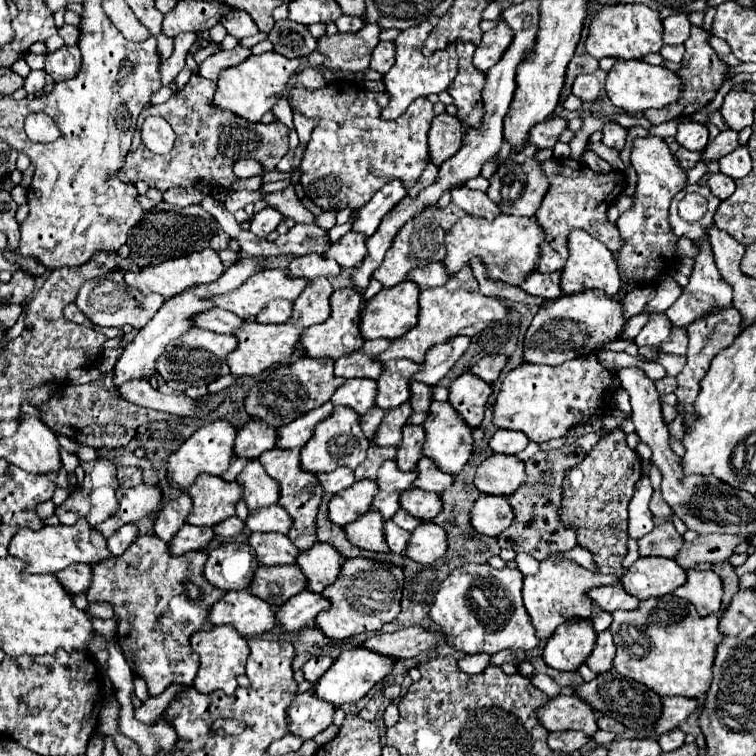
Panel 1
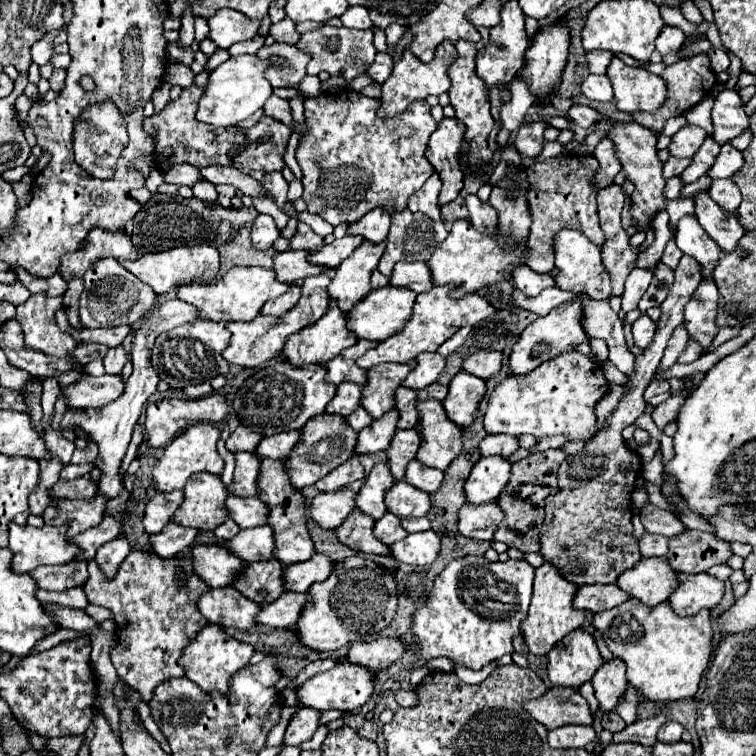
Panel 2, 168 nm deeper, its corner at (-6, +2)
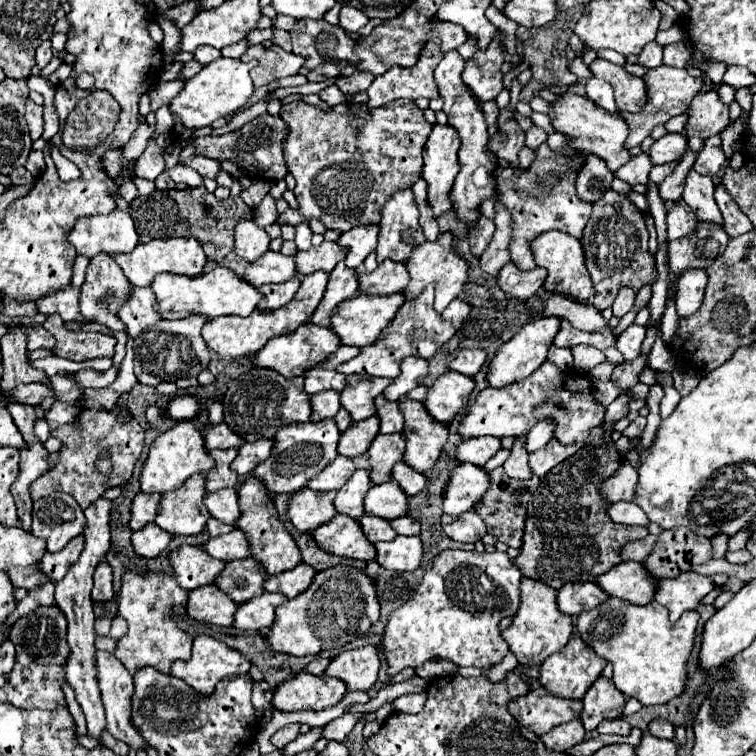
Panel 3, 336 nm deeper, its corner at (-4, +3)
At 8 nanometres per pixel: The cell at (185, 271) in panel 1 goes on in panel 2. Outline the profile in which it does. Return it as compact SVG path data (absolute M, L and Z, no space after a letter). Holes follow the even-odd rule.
M193 245L193 247L173 247L173 249L167 249L165 253L145 253L137 261L121 259L119 263L137 279L153 287L157 295L163 295L167 291L173 291L177 285L215 281L219 271L219 253L211 245Z

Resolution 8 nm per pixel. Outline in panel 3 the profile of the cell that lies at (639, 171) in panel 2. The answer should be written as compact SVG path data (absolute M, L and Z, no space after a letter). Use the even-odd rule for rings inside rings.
M563 94L561 100L553 102L553 112L549 114L553 126L557 132L567 134L573 138L573 146L585 154L595 152L599 158L605 160L607 168L611 172L617 172L621 166L625 166L631 160L631 152L625 148L625 140L629 136L629 126L623 120L619 112L607 112L593 104L589 98L577 96L577 94Z

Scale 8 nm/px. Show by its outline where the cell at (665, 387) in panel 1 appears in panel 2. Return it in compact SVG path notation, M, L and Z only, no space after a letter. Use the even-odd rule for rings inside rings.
M651 381L649 383L649 387L645 389L645 399L651 399L651 397L655 397L655 395L659 395L659 393L667 393L669 391L669 383L667 381Z

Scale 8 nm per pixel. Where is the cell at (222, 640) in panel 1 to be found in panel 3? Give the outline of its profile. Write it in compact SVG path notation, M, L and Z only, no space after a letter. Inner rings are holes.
M201 634L193 640L193 654L189 660L177 660L171 666L171 674L185 680L191 688L195 688L199 694L211 694L215 690L215 684L227 676L237 676L243 672L249 672L251 662L247 656L243 656L241 652L229 648L225 642L215 640L209 634Z

